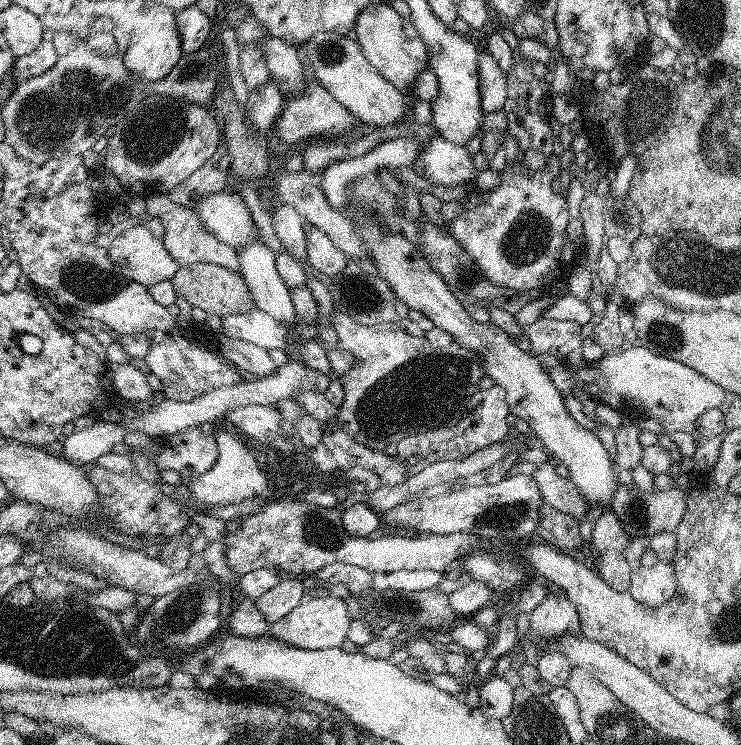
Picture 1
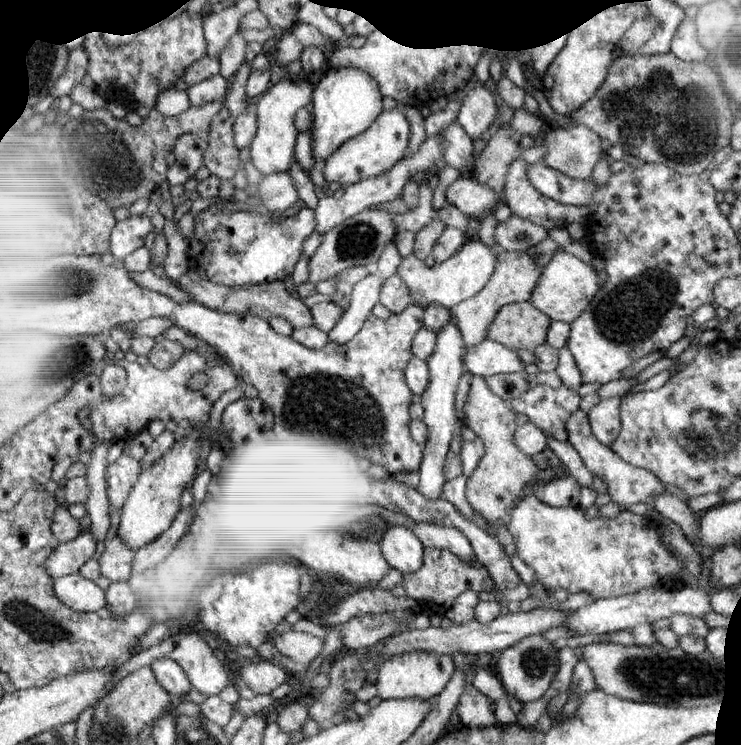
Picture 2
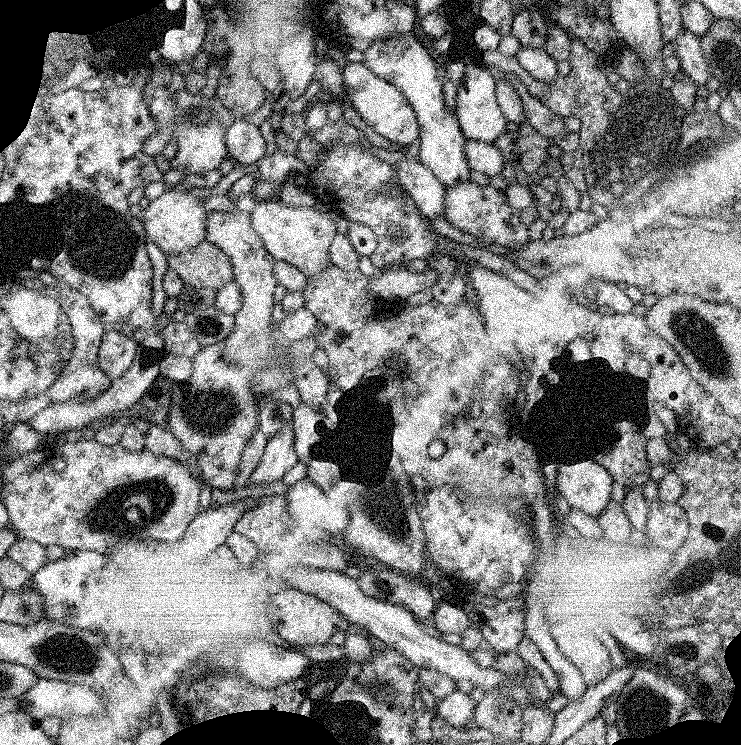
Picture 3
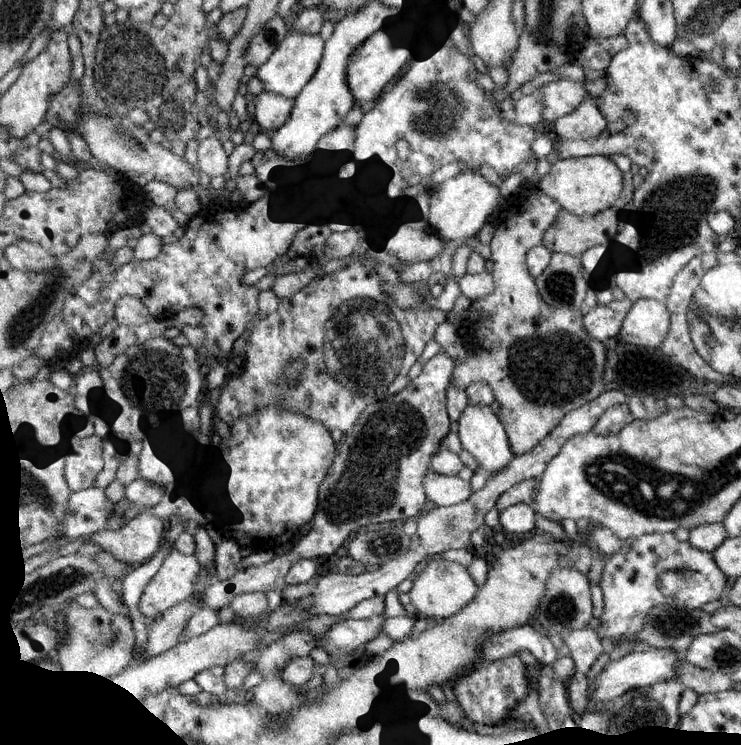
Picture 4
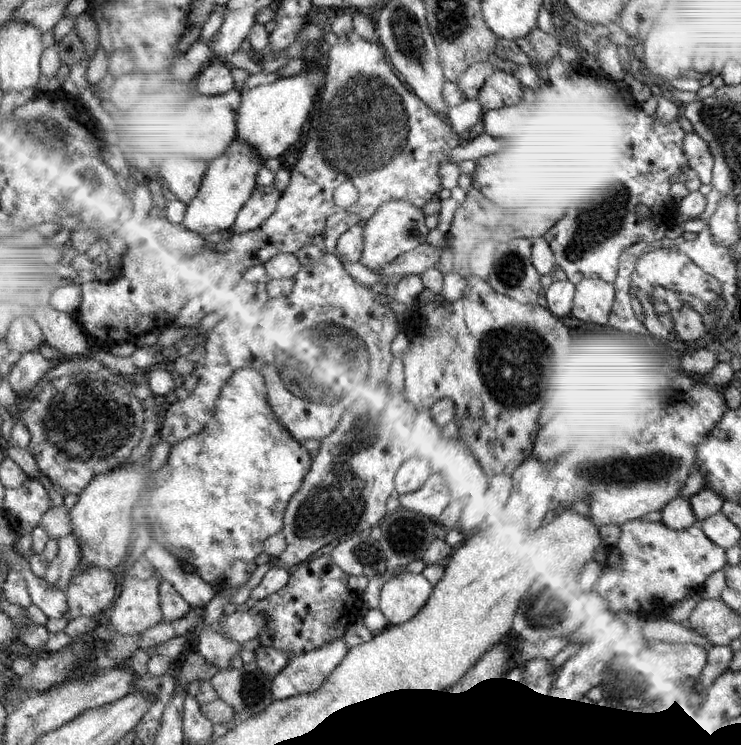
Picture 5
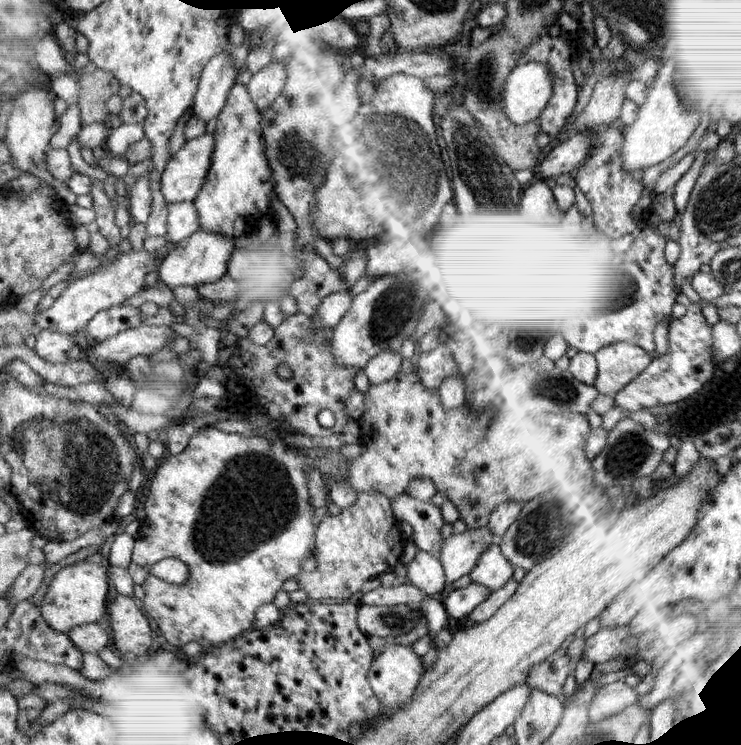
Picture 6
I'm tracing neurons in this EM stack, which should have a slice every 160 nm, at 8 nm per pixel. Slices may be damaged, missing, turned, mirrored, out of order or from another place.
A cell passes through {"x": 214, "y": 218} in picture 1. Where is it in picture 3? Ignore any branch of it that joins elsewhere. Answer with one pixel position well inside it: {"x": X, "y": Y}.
{"x": 301, "y": 235}

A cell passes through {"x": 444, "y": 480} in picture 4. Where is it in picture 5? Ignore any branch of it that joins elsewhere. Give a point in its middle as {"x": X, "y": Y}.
{"x": 432, "y": 498}

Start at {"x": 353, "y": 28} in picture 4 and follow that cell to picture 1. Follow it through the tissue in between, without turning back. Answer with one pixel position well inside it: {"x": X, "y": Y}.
{"x": 391, "y": 43}

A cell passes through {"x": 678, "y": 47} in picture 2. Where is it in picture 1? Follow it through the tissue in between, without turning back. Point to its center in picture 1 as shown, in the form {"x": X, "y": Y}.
{"x": 40, "y": 61}

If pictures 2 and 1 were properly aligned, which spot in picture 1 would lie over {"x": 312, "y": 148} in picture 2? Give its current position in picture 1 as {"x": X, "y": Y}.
{"x": 437, "y": 114}

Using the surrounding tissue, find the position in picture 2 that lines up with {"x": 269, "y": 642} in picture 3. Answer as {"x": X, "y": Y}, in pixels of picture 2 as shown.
{"x": 441, "y": 709}

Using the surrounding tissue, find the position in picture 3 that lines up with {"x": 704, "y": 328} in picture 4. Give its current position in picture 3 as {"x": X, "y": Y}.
{"x": 59, "y": 353}

